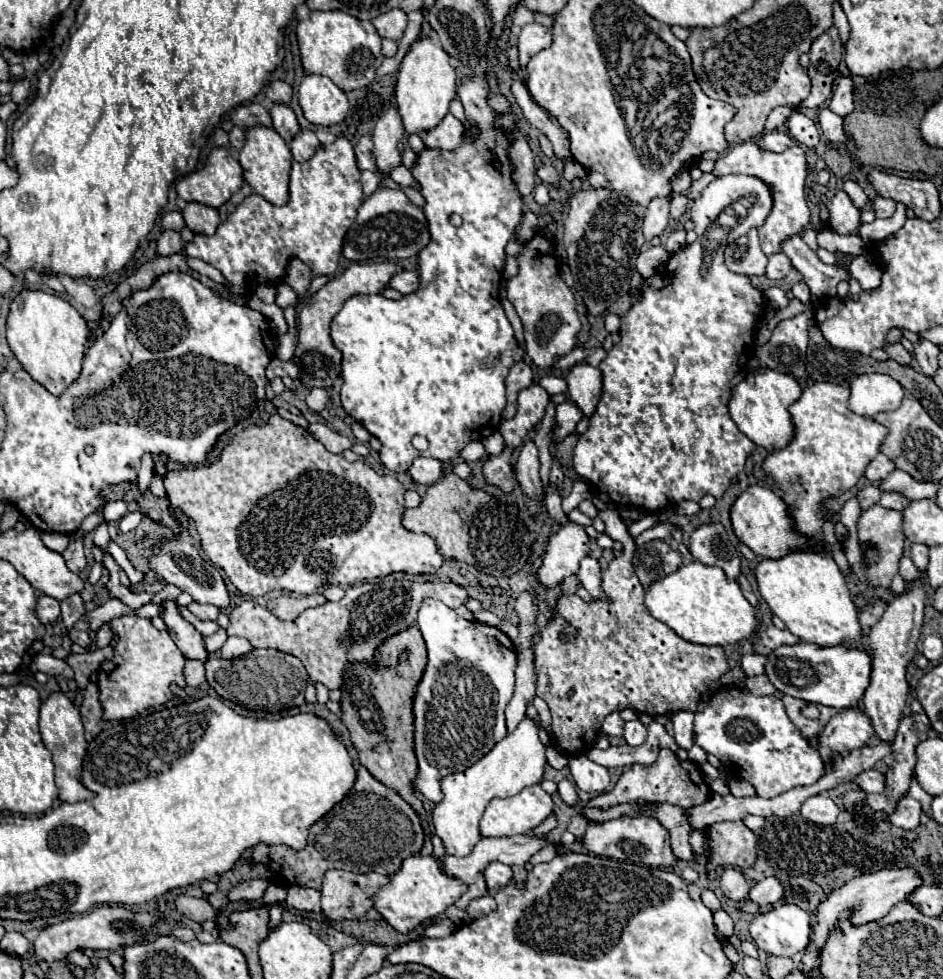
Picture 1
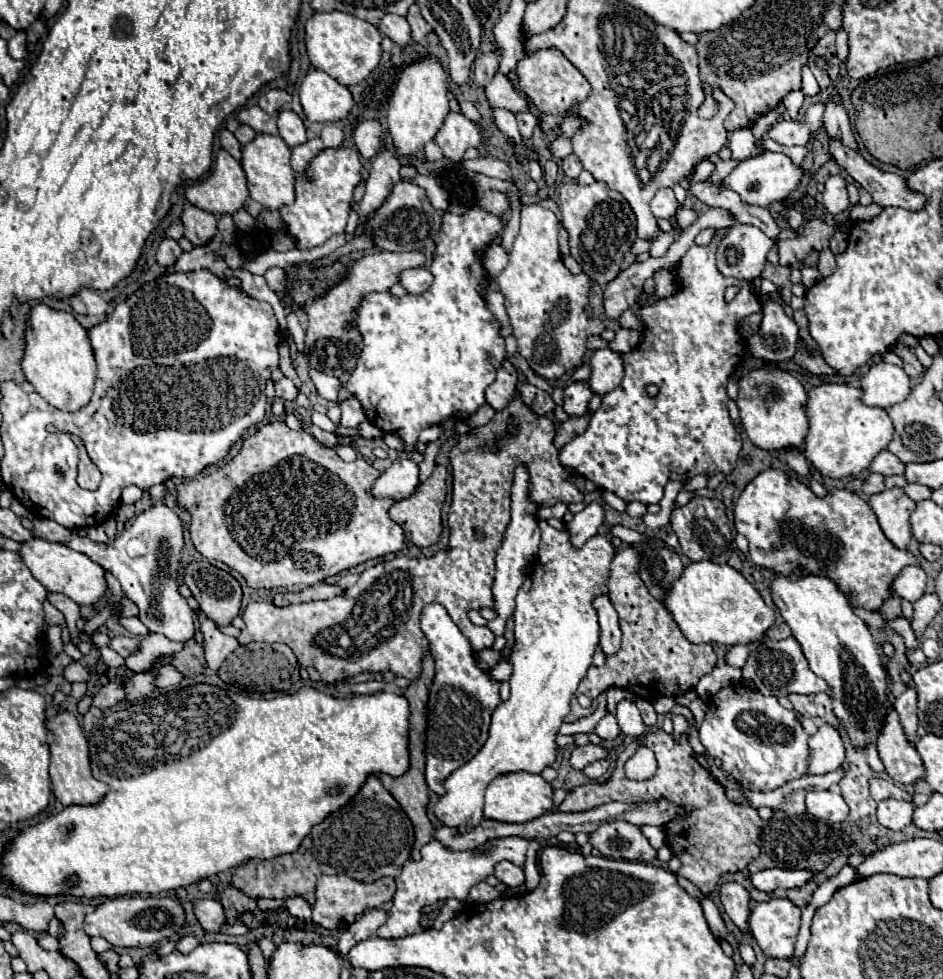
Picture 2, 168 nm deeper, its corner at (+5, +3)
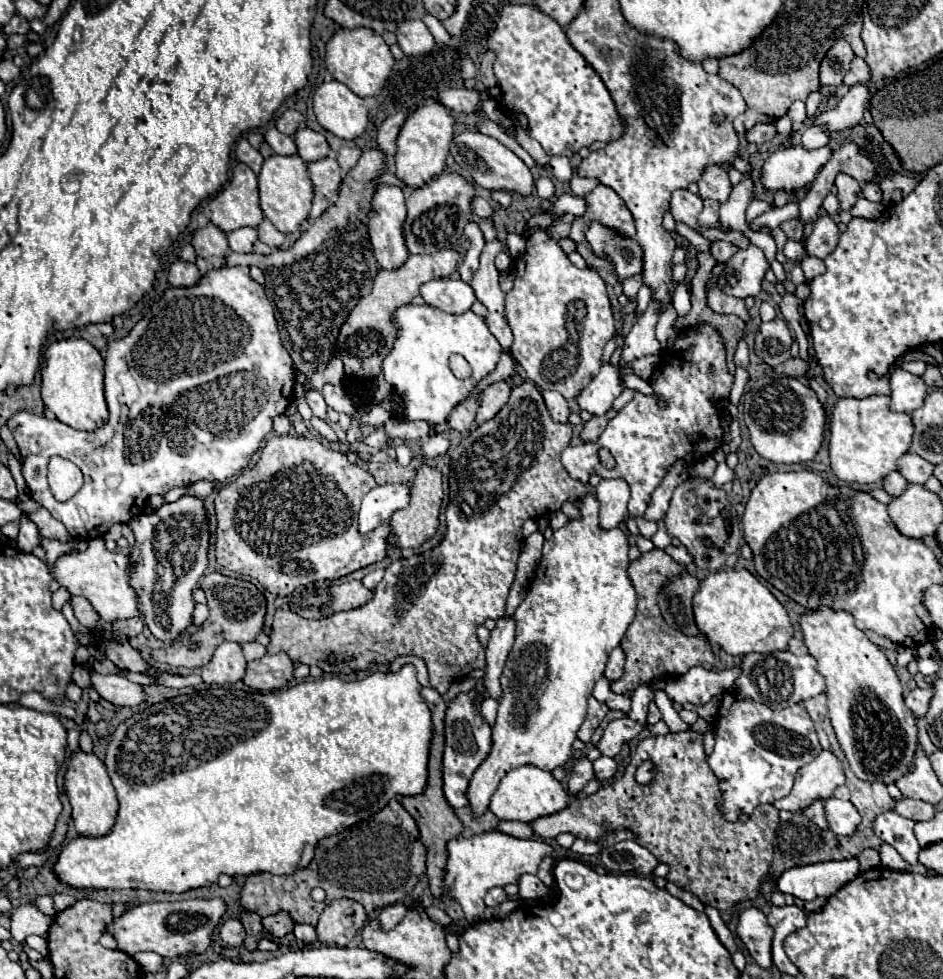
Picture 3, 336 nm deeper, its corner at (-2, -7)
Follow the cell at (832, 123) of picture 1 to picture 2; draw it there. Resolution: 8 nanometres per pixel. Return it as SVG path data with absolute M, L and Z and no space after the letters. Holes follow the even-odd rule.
M830 138L830 154L862 188L866 188L872 194L876 204L880 204L880 206L900 206L900 208L906 208L906 210L912 210L912 212L924 210L924 206L926 206L924 194L920 194L916 190L910 190L902 176L876 168L874 164L866 162L856 150L852 150L850 146L844 146L844 142L840 142L838 138Z

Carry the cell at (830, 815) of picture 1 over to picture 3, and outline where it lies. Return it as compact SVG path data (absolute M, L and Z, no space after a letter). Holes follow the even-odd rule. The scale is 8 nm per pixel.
M839 798L825 800L825 814L827 814L829 828L839 836L851 836L861 822L861 816L855 810L855 806Z

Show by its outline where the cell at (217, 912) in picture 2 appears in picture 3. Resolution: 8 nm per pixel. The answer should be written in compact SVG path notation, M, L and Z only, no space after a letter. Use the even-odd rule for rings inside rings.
M225 920L219 928L219 934L223 938L223 942L227 942L229 946L235 946L239 948L243 944L243 938L245 938L245 928L239 920Z

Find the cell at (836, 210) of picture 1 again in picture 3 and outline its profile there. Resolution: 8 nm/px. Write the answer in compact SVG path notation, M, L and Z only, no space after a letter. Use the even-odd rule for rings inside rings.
M841 172L835 178L835 186L837 186L837 198L841 202L841 210L851 210L851 206L861 196L861 184L853 176Z

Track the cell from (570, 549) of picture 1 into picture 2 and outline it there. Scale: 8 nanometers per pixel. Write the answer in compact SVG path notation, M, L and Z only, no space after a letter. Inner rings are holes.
M588 504L582 512L574 514L574 518L566 524L572 546L576 548L584 546L588 538L596 536L602 524L604 524L604 506L602 504Z

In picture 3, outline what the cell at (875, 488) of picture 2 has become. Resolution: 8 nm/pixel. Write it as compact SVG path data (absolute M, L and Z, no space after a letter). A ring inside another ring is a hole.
M891 472L883 478L883 488L893 496L901 496L907 486L909 486L909 482L899 472Z

